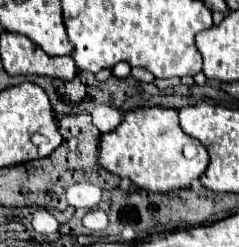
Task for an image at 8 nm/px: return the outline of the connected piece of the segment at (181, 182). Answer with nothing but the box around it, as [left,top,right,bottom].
[98,107,208,193]

